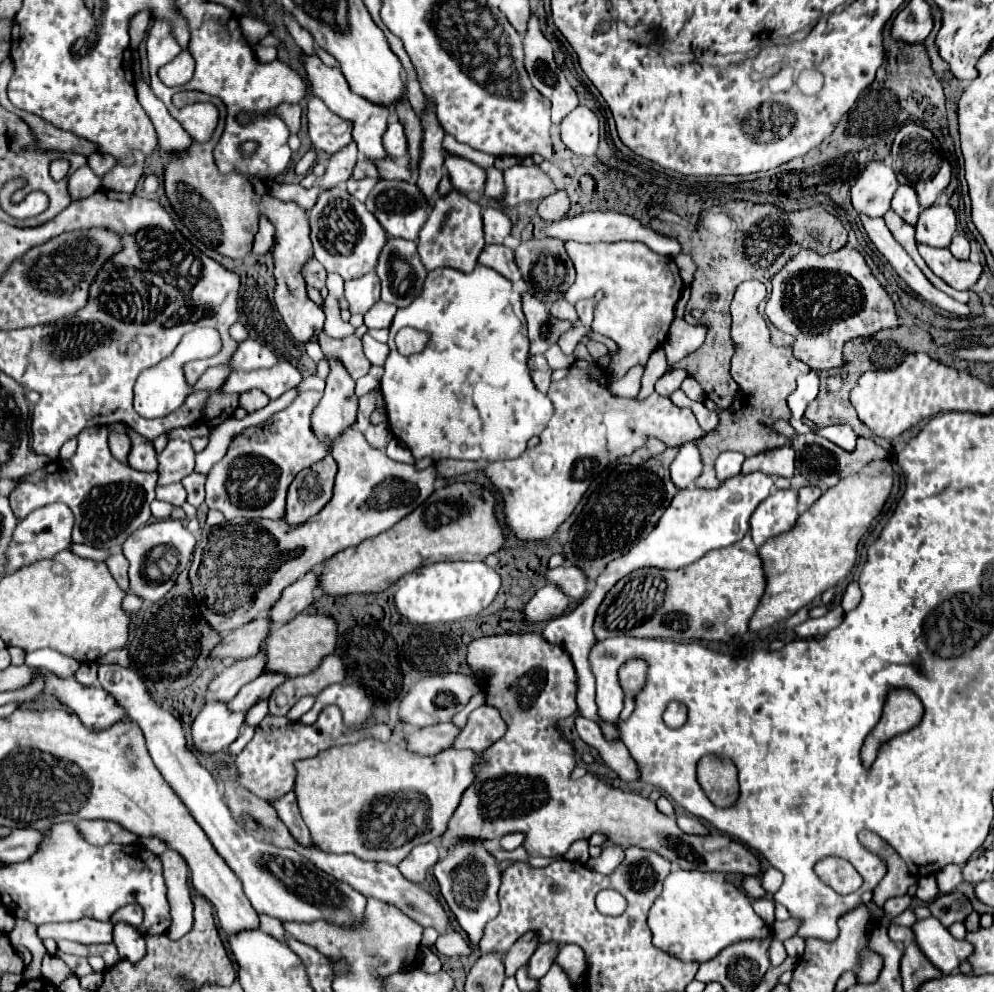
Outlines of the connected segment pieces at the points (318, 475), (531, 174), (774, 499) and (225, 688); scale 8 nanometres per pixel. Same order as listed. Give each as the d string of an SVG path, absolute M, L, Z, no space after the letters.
M331 455L323 461L307 467L301 471L287 493L287 507L285 507L285 523L301 525L309 517L321 511L333 495L333 481L337 473L337 463Z
M513 165L505 169L505 199L501 201L503 207L515 207L523 201L541 201L557 193L557 185L553 179L539 167L525 167Z
M777 489L755 509L749 525L749 533L755 545L763 545L769 537L789 531L797 521L797 493L789 489Z
M257 653L251 659L245 661L237 661L231 663L223 669L221 675L217 675L205 693L205 701L221 701L221 703L229 703L243 685L247 685L249 681L253 681L257 675L261 675L265 665L265 657L261 657L261 653Z

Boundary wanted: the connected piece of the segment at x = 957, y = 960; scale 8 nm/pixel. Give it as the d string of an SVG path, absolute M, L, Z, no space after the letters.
M929 917L921 919L913 925L915 941L921 947L921 951L929 957L929 961L941 969L945 975L959 969L963 961L969 959L969 955L975 951L969 941L955 939L939 919Z

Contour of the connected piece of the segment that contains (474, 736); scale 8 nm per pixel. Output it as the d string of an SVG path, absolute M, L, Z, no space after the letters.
M481 707L469 715L467 725L455 737L451 749L471 749L475 753L481 753L483 749L493 745L493 741L501 739L503 733L505 723L501 721L497 709Z

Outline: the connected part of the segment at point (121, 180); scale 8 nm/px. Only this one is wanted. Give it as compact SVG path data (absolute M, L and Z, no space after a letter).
M135 153L135 159L137 159L137 163L135 163L133 167L125 167L125 165L117 163L115 169L109 171L109 173L103 177L103 187L113 189L113 191L133 193L133 191L135 191L135 185L137 185L137 179L139 179L141 173L143 173L145 155Z

